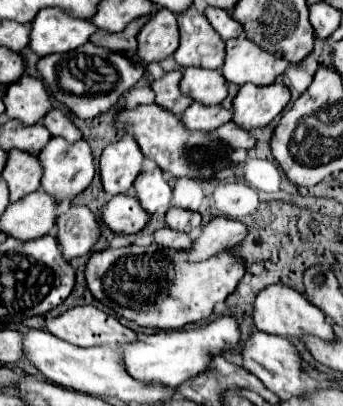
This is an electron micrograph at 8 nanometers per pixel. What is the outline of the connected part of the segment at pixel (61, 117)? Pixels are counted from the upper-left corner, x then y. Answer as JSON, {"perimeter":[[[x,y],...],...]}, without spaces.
{"perimeter":[[[51,110],[43,118],[43,126],[51,132],[51,136],[61,136],[67,142],[77,142],[81,140],[81,132],[73,126],[69,116],[61,110]]]}

